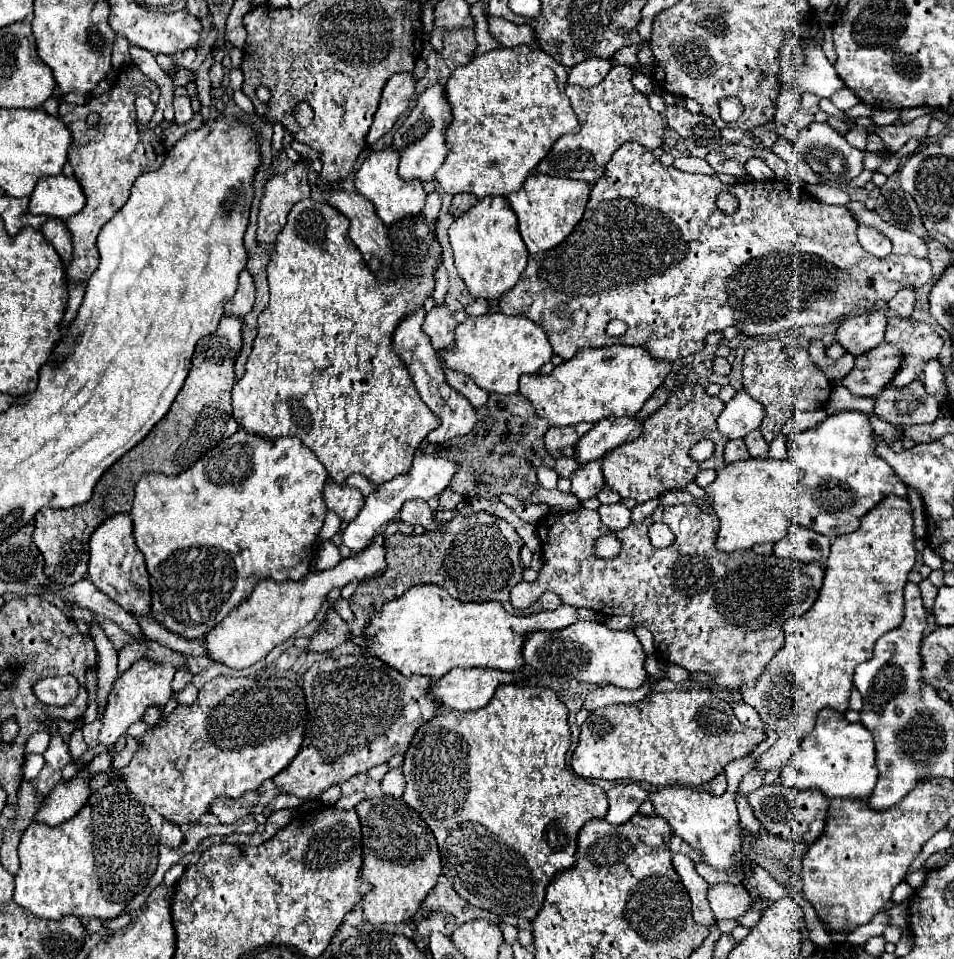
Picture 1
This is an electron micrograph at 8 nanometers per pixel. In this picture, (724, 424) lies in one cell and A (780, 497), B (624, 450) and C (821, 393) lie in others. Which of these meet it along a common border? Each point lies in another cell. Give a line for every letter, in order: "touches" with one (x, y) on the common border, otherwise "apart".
A: apart
B: touches (716, 424)
C: touches (759, 402)

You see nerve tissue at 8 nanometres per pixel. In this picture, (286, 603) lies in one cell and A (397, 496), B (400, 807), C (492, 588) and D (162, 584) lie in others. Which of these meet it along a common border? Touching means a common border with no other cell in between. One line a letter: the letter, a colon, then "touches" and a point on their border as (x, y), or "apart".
A: touches (364, 548)
B: apart
C: touches (385, 558)
D: touches (252, 592)

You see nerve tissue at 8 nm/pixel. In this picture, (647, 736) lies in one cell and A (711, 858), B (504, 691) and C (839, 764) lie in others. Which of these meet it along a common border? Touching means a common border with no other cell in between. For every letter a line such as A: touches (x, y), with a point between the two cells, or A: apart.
A: touches (678, 786)
B: touches (578, 774)
C: apart

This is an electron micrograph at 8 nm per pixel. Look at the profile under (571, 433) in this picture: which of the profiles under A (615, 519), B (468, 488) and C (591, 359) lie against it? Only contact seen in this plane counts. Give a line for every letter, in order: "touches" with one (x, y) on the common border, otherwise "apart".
A: apart
B: touches (543, 440)
C: touches (572, 425)

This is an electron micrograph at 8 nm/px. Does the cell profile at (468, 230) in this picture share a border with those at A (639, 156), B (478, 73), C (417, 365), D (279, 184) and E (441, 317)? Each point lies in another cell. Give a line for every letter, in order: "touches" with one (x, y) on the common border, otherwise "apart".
A: touches (518, 278)
B: touches (492, 195)
C: apart
D: apart
E: apart

